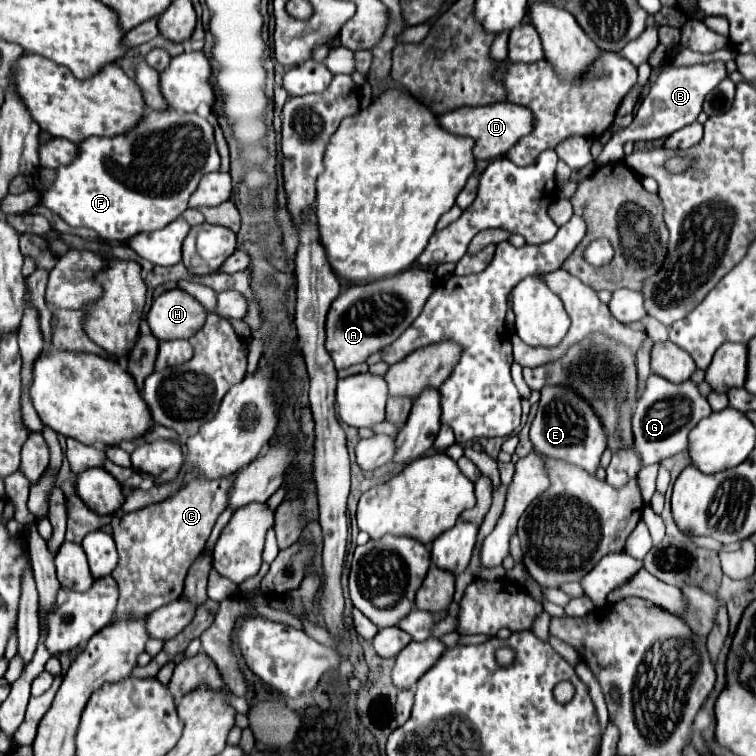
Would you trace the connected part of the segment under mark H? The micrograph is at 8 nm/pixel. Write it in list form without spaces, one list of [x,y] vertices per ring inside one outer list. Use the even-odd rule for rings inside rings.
[[[184,290],[160,294],[148,312],[148,324],[158,340],[192,338],[204,324],[206,308]]]

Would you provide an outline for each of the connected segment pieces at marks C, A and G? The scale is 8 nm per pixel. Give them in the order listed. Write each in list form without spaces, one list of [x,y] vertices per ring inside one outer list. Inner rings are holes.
[[[200,474],[178,494],[122,516],[120,526],[112,532],[120,556],[120,562],[112,572],[112,578],[120,588],[120,602],[114,620],[142,618],[182,596],[186,572],[204,550],[216,518],[228,506],[232,486],[234,476],[208,480]]]
[[[412,266],[390,278],[350,286],[342,292],[332,302],[326,318],[326,350],[330,352],[336,370],[364,362],[370,354],[392,344],[406,328],[410,328],[418,312],[422,312],[436,284],[434,272]]]
[[[650,374],[646,388],[638,400],[632,428],[634,428],[634,450],[640,454],[644,466],[656,464],[688,448],[688,432],[706,416],[712,414],[708,400],[698,392],[692,380],[674,384],[662,376]]]

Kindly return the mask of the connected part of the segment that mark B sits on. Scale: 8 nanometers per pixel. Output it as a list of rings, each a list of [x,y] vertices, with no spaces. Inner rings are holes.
[[[666,62],[662,66],[658,80],[650,88],[648,96],[640,102],[632,124],[628,128],[624,128],[622,132],[616,132],[612,136],[612,140],[604,146],[602,154],[596,158],[596,166],[606,166],[606,164],[612,164],[614,160],[620,162],[624,158],[622,144],[628,142],[628,140],[636,142],[636,140],[666,138],[672,132],[676,132],[678,128],[684,128],[684,126],[696,122],[698,114],[702,112],[702,102],[704,102],[706,94],[712,92],[724,78],[726,78],[724,62],[694,64],[694,66],[672,66],[670,62]]]

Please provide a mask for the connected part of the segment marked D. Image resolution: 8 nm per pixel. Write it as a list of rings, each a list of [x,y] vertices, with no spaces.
[[[494,102],[486,106],[474,106],[474,108],[464,106],[464,108],[446,112],[444,116],[440,116],[440,124],[454,134],[474,138],[476,160],[496,160],[496,158],[502,158],[506,150],[510,150],[520,138],[526,136],[526,132],[534,128],[534,114],[528,108],[518,106],[514,102]]]

